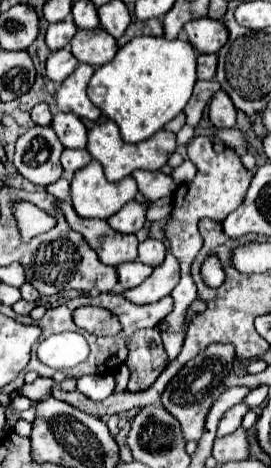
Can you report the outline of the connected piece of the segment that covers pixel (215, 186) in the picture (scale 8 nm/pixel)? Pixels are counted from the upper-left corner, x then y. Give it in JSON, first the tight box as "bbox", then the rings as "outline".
{"bbox":[162,137,252,363],"outline":[[[194,137],[188,143],[188,159],[196,165],[196,175],[186,185],[186,193],[174,193],[174,211],[172,211],[172,215],[168,219],[168,225],[166,225],[166,237],[170,241],[170,253],[180,263],[180,281],[172,291],[174,311],[166,317],[166,323],[170,325],[170,329],[166,333],[162,333],[168,363],[172,363],[172,359],[176,359],[180,355],[180,351],[182,351],[184,313],[186,313],[186,307],[196,297],[196,285],[194,285],[194,281],[190,277],[190,265],[192,265],[196,253],[202,249],[202,237],[198,229],[198,223],[204,217],[208,217],[212,221],[224,221],[226,215],[232,213],[240,205],[240,201],[244,199],[244,193],[248,191],[248,185],[252,181],[252,171],[248,171],[240,163],[240,157],[230,147],[224,147],[222,153],[214,153],[212,145],[210,145],[210,139],[206,139],[206,137]]]}

